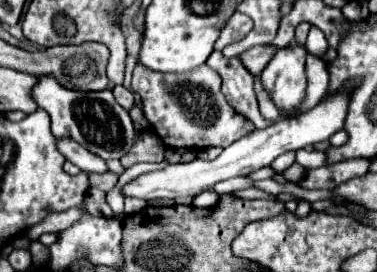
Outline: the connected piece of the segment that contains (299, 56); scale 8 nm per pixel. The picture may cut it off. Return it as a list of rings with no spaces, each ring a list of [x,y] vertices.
[[[302,47],[280,49],[260,79],[280,113],[298,113],[306,97],[306,51]]]

